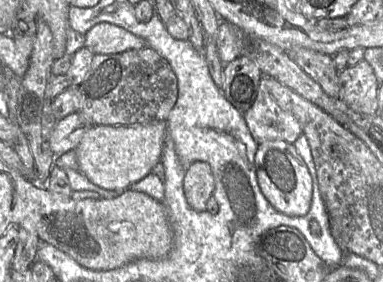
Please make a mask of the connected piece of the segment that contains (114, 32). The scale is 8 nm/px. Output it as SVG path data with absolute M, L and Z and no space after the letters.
M99 23L85 35L85 46L94 55L116 54L147 46L144 39L110 23Z

